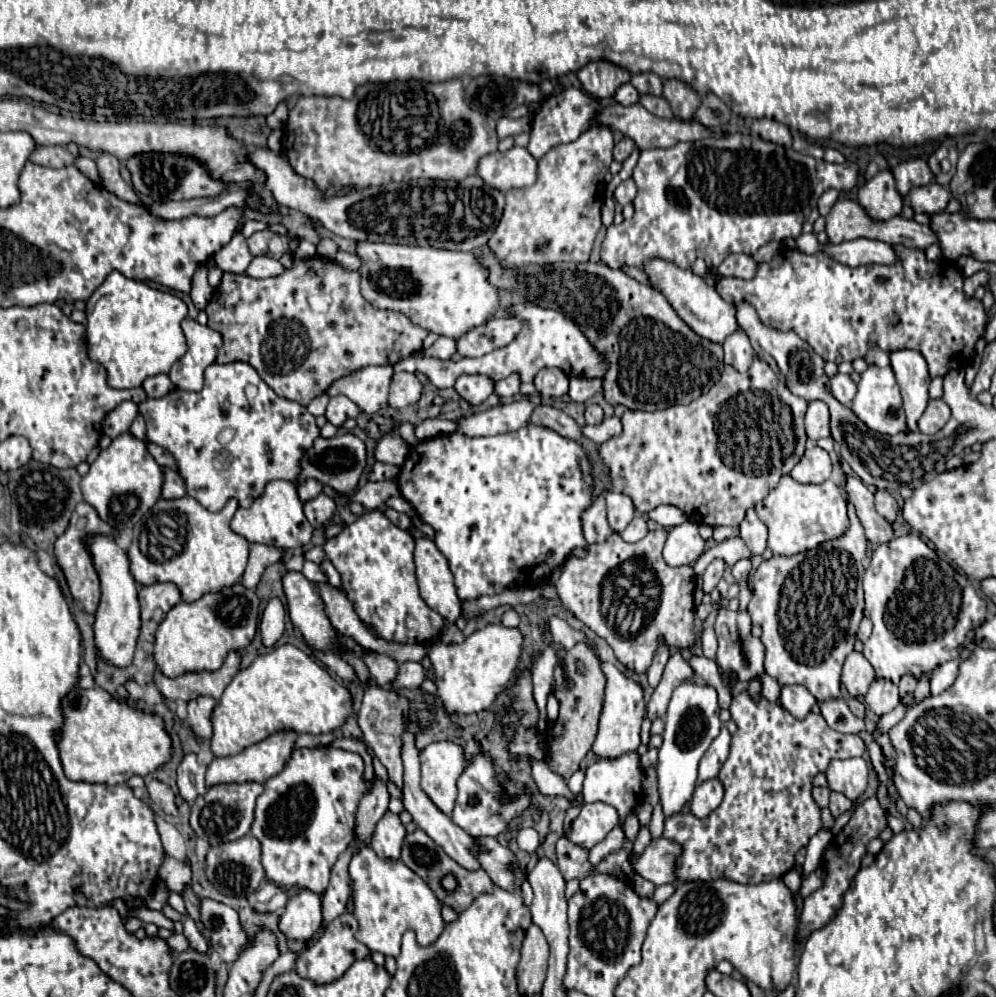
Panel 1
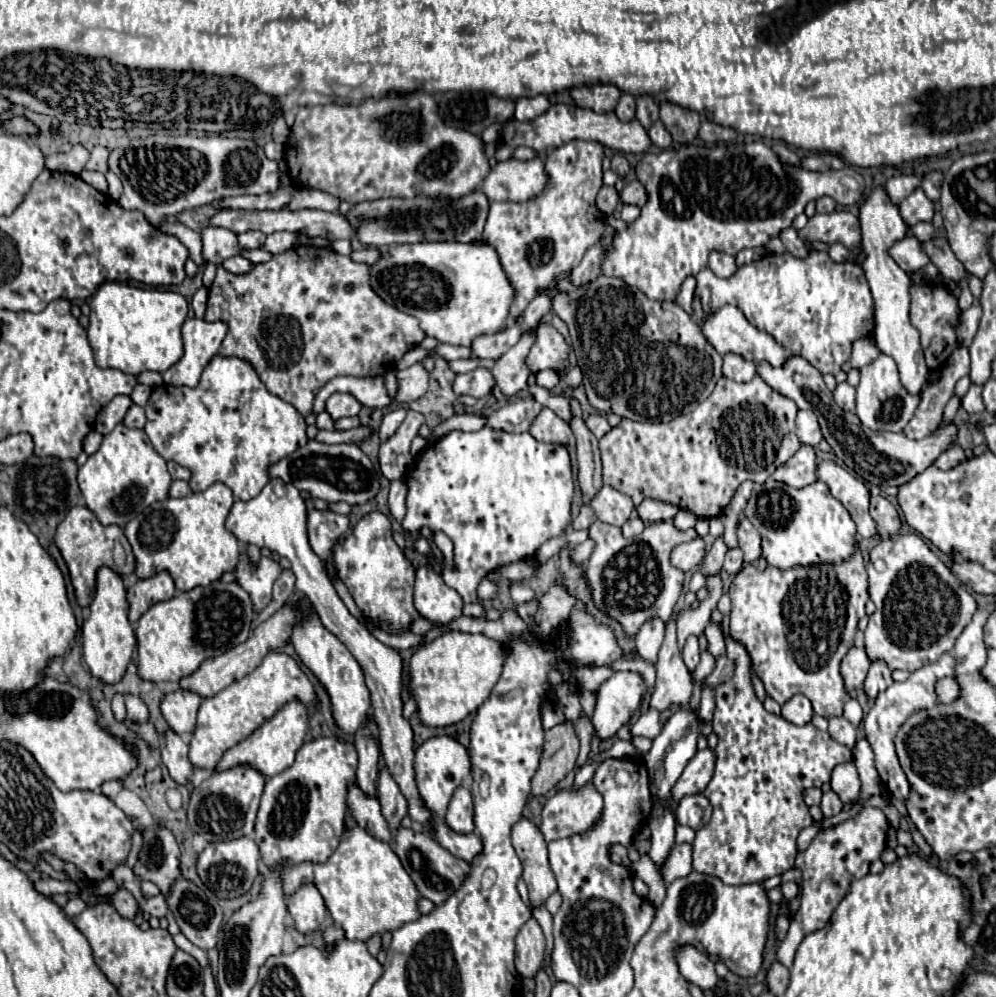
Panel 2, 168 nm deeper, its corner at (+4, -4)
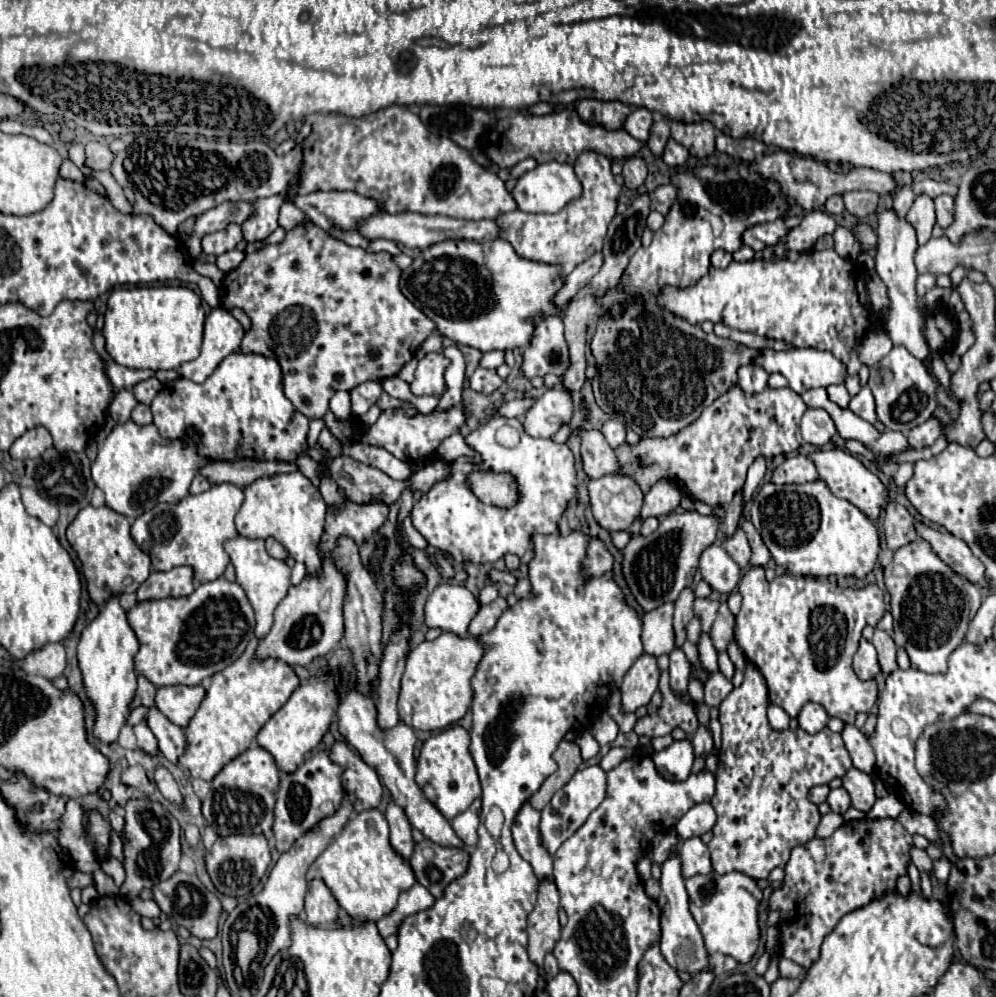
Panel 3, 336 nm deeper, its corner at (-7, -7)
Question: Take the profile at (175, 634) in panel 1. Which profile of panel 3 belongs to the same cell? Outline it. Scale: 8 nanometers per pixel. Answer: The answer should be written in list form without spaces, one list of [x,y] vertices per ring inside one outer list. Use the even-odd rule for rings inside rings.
[[[226,578],[200,584],[190,596],[140,602],[128,610],[140,650],[136,670],[154,686],[196,686],[242,656],[254,636],[254,608],[246,592]]]

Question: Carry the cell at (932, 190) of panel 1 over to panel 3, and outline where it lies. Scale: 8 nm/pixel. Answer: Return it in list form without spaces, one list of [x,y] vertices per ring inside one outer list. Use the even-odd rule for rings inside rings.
[[[918,196],[912,208],[906,214],[906,220],[916,228],[918,244],[926,244],[932,236],[932,228],[936,224],[936,210],[934,210],[934,200],[930,196]]]

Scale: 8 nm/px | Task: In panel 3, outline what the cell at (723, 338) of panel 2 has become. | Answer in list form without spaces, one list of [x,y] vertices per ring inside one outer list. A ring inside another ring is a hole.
[[[762,348],[754,362],[758,366],[762,366],[766,372],[780,372],[782,376],[788,378],[790,388],[794,392],[804,392],[810,388],[818,388],[818,386],[830,386],[830,384],[838,384],[844,382],[846,378],[846,366],[836,360],[830,352],[820,352],[816,348],[790,348],[790,350],[774,350],[774,348]]]

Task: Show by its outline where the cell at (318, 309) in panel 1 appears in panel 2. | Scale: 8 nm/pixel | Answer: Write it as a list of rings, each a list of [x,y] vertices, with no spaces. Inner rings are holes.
[[[295,245],[291,249],[287,249],[285,253],[279,253],[279,255],[273,255],[271,261],[267,263],[257,263],[249,273],[245,275],[235,275],[235,273],[229,273],[221,267],[217,267],[217,277],[213,281],[213,285],[209,287],[209,301],[207,301],[207,313],[205,313],[205,319],[207,321],[225,321],[229,325],[229,333],[221,345],[221,351],[219,355],[225,355],[225,357],[241,357],[241,359],[247,359],[259,379],[265,383],[267,391],[281,397],[283,401],[291,403],[303,417],[307,417],[311,411],[313,411],[313,399],[315,395],[319,393],[319,389],[331,381],[333,377],[337,375],[351,375],[351,377],[377,377],[395,369],[397,361],[415,345],[419,345],[423,339],[425,339],[425,333],[421,331],[419,327],[419,321],[403,311],[399,311],[397,307],[385,303],[373,289],[371,289],[371,283],[369,283],[369,265],[367,263],[357,263],[353,261],[351,257],[343,257],[339,253],[335,253],[333,249],[325,247],[315,247],[315,245]]]

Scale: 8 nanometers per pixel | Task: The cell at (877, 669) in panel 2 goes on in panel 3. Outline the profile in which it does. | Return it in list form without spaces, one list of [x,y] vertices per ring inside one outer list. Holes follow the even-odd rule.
[[[874,630],[872,644],[878,650],[878,662],[880,662],[882,674],[896,672],[898,670],[898,662],[896,662],[896,644],[894,644],[894,640],[886,632]]]

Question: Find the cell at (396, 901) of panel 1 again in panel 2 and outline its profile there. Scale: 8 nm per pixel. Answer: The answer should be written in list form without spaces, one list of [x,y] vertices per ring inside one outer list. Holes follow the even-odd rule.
[[[359,825],[345,827],[339,847],[325,863],[303,861],[285,869],[285,895],[291,895],[293,889],[305,883],[313,883],[319,889],[335,925],[345,931],[349,941],[367,941],[373,933],[399,929],[403,923],[419,917],[419,893],[399,857],[389,843],[373,837]]]

